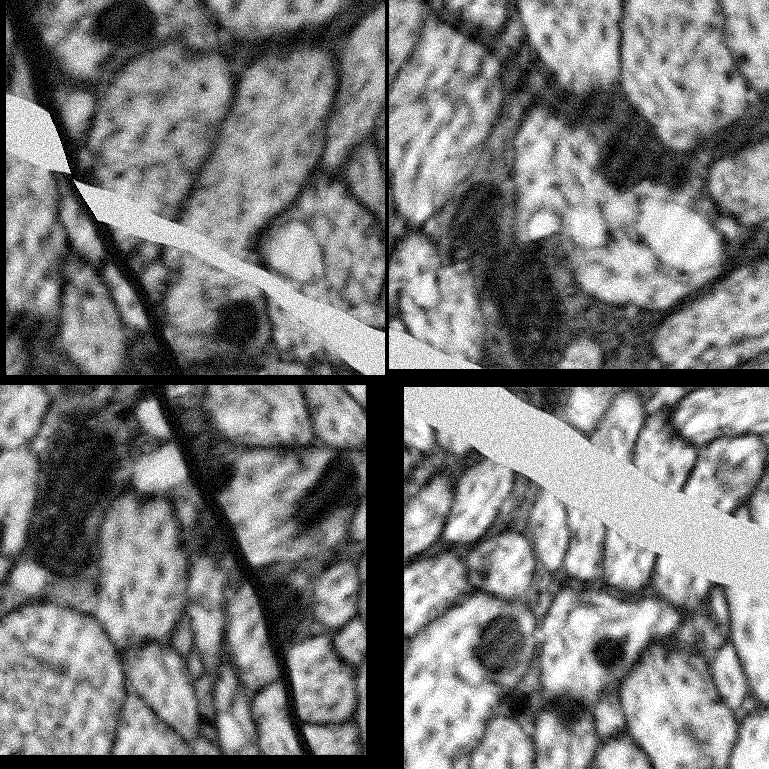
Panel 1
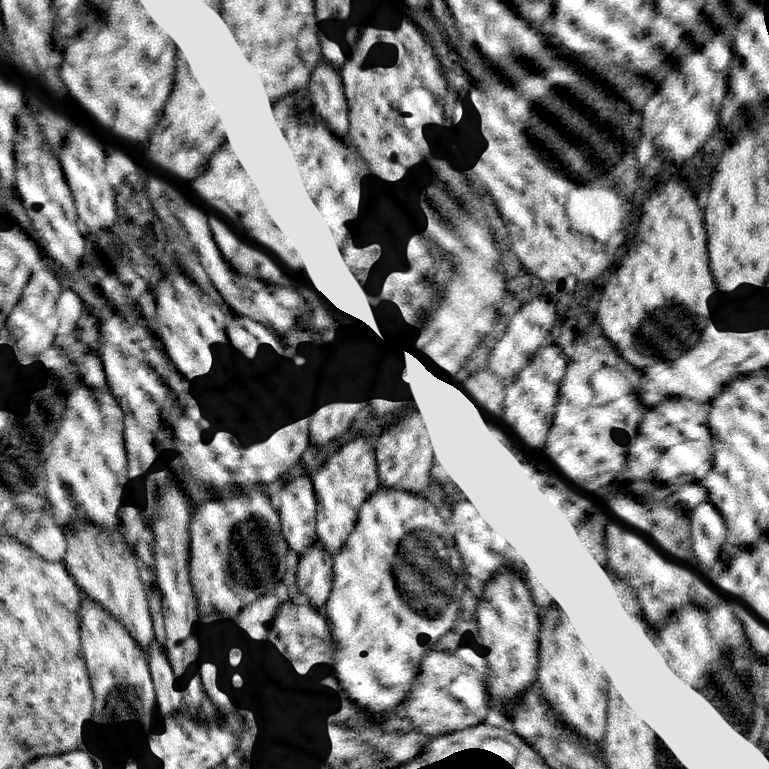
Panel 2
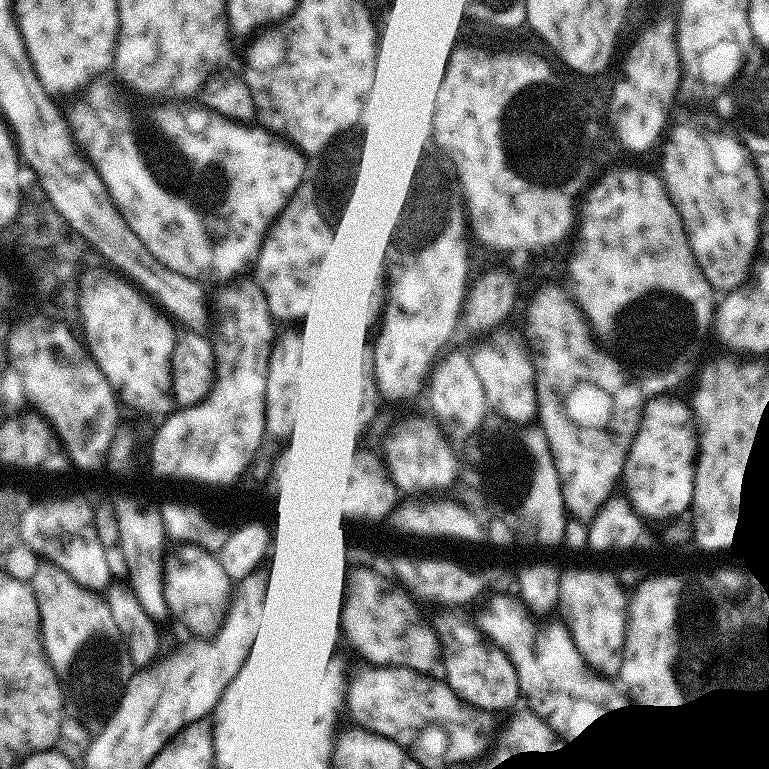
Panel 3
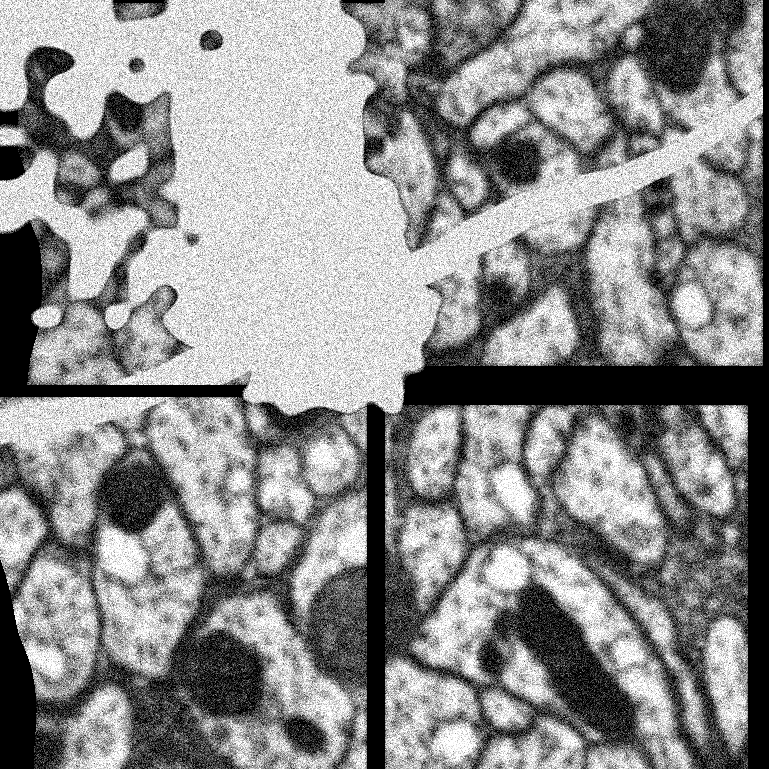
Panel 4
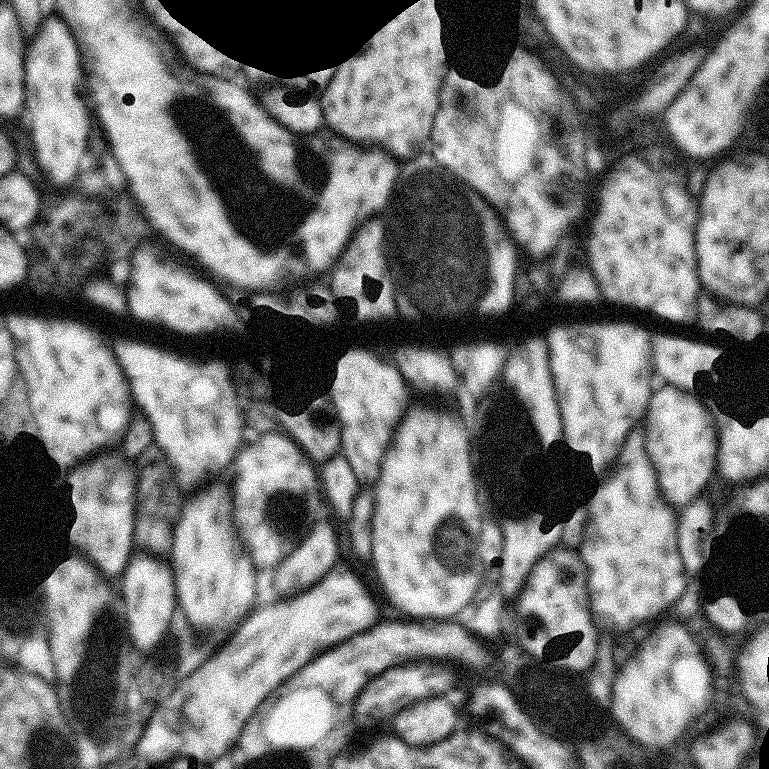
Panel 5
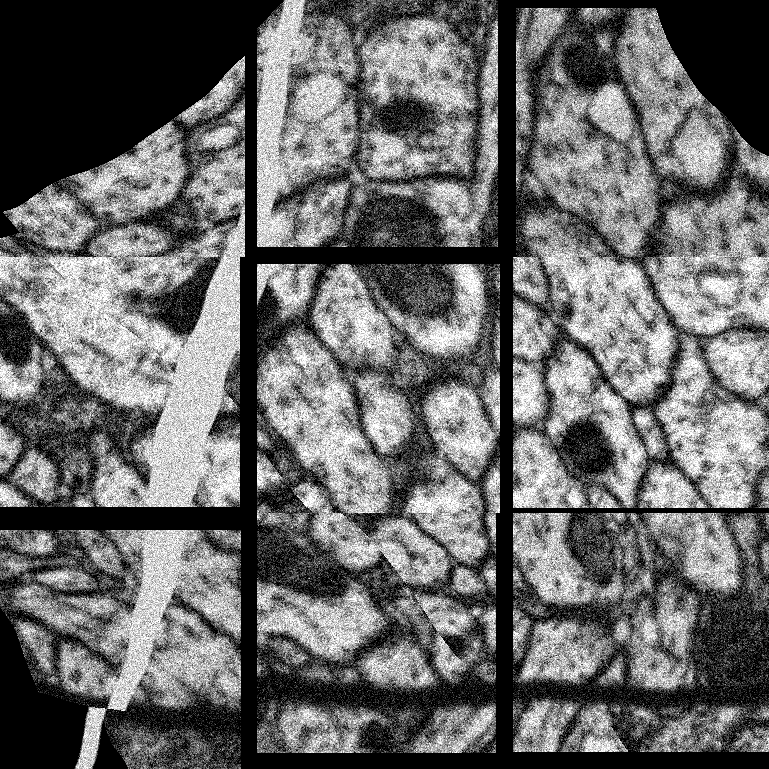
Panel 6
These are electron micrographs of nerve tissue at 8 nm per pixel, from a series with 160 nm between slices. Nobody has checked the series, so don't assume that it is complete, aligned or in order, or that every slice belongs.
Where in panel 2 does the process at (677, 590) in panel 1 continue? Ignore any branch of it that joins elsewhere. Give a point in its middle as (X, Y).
(678, 423)

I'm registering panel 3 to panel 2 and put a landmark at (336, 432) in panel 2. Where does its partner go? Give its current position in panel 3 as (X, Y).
(281, 471)

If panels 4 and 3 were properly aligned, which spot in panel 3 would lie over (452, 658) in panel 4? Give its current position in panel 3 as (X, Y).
(273, 127)

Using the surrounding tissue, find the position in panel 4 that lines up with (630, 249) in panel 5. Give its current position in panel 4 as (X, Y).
(163, 628)

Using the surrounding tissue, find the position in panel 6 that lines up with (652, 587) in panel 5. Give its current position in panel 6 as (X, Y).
(766, 482)

